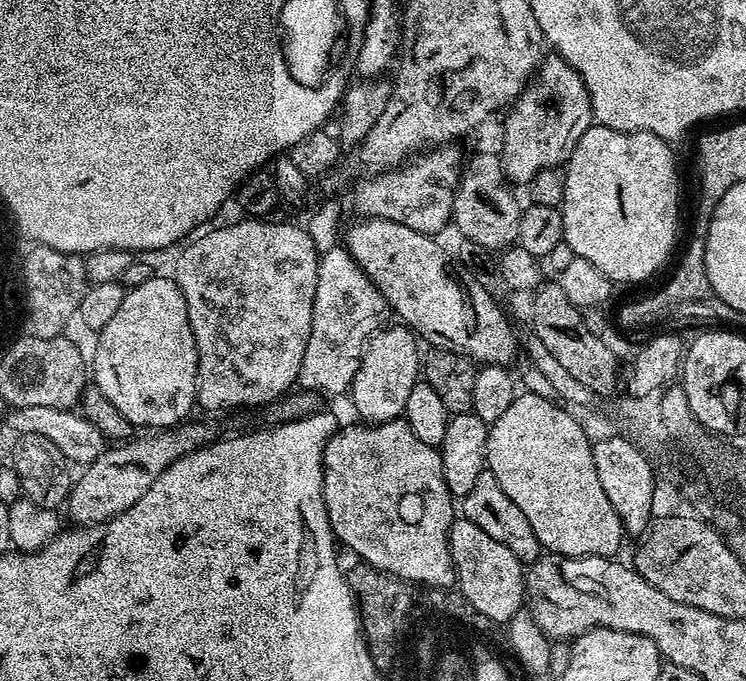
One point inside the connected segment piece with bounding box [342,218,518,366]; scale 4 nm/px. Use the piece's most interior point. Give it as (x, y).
(452, 310)

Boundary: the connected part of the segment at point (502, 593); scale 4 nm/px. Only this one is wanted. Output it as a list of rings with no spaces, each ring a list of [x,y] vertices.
[[[456,518],[448,532],[448,549],[456,567],[458,591],[479,613],[507,625],[525,607],[525,565],[502,542],[490,538],[474,522]]]

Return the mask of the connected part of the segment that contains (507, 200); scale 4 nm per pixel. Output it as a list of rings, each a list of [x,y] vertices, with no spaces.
[[[495,151],[480,152],[467,157],[460,174],[460,185],[454,194],[452,224],[472,246],[486,246],[486,250],[496,254],[511,248],[518,241],[518,226],[522,204],[516,201],[513,185],[504,174],[504,167]]]

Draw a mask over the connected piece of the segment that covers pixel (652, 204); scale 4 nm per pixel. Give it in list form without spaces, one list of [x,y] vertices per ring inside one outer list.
[[[593,123],[591,128],[578,138],[578,146],[570,154],[567,165],[564,168],[566,178],[566,194],[562,211],[564,213],[564,240],[574,250],[576,256],[586,258],[586,262],[594,262],[602,274],[606,274],[617,285],[620,284],[640,284],[643,280],[648,280],[664,263],[668,260],[668,255],[672,252],[672,247],[676,244],[676,231],[680,228],[680,176],[676,173],[676,156],[672,153],[673,145],[667,140],[658,138],[649,132],[619,132],[610,130],[606,126]]]

